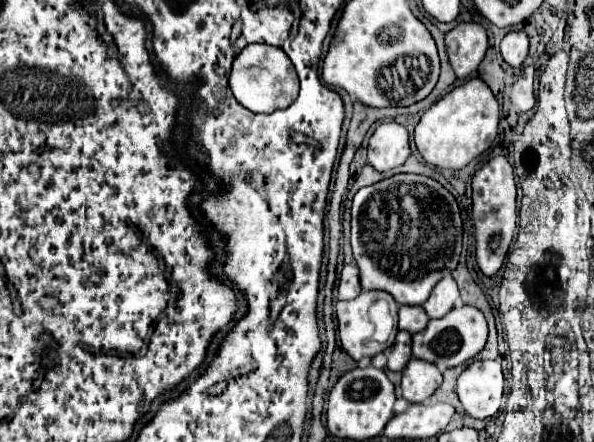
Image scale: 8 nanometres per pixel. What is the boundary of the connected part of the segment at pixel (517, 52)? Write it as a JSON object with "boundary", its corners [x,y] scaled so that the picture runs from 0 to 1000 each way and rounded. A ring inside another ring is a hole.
{"boundary":[[[860,68],[843,90],[843,127],[864,154],[874,154],[880,145],[880,136],[887,131],[887,118],[891,118],[891,86],[880,68]]]}

